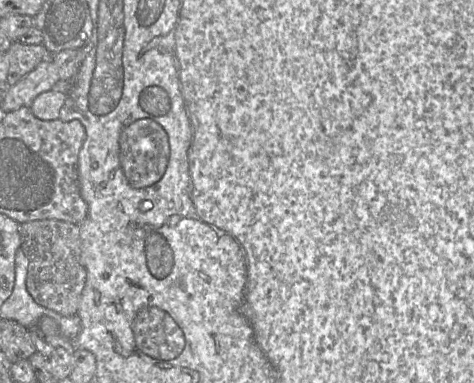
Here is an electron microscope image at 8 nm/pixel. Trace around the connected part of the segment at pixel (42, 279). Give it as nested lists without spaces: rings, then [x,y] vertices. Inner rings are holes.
[[[44,219],[20,224],[21,249],[28,259],[26,288],[33,300],[62,316],[78,312],[86,282],[86,269],[81,262],[80,225]]]

